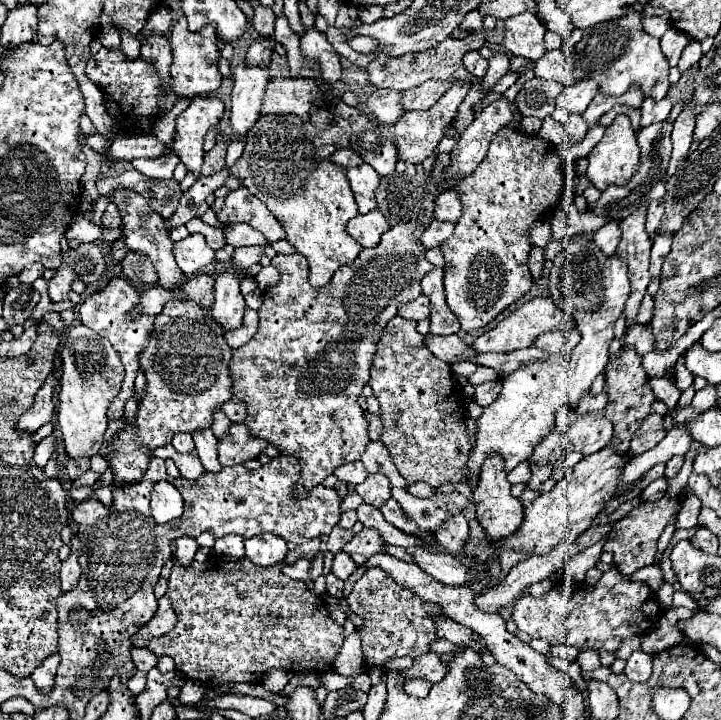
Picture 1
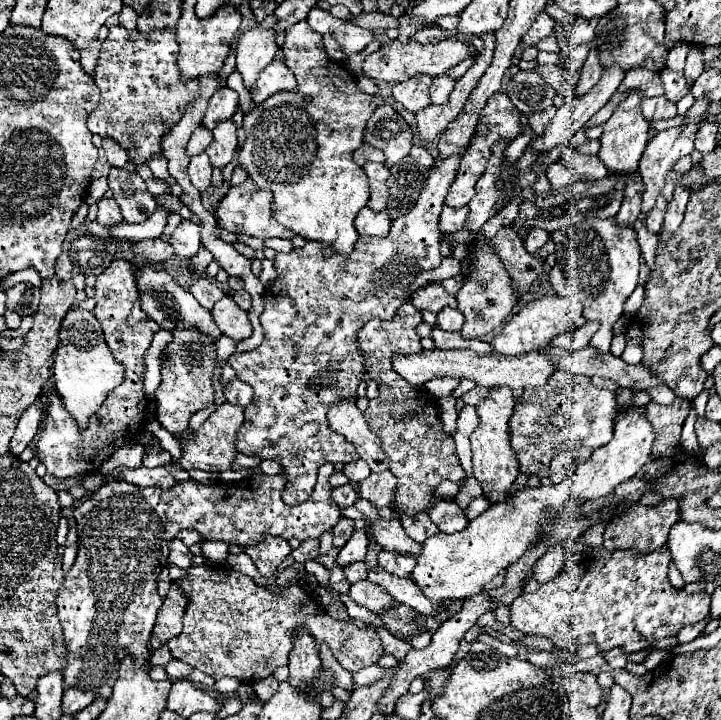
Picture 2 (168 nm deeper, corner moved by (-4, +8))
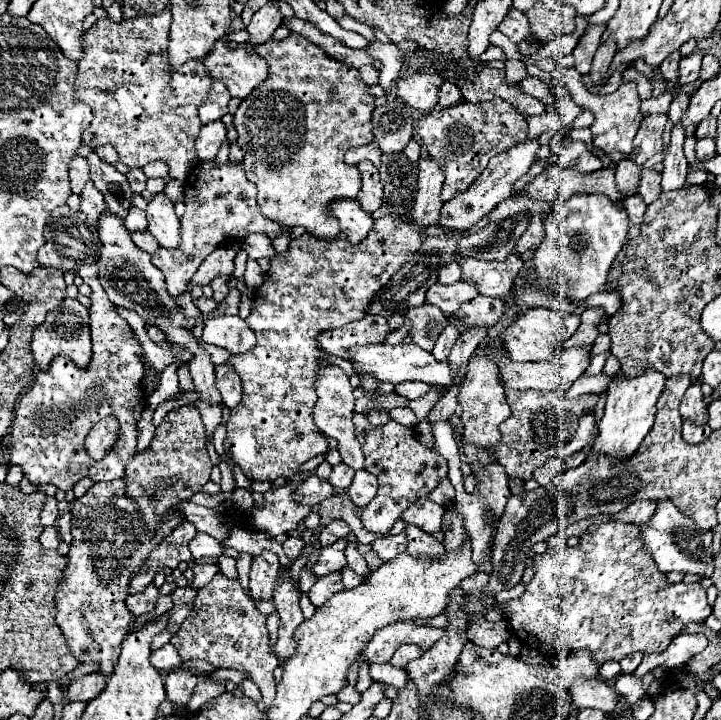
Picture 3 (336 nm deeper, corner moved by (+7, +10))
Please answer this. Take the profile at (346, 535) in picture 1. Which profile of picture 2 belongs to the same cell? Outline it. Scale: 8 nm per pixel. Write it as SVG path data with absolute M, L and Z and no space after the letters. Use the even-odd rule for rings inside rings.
M340 518L340 522L334 526L334 546L342 548L352 536L352 532L354 532L354 520Z

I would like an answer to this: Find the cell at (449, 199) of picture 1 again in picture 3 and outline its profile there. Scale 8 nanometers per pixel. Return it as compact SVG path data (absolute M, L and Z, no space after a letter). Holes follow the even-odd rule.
M495 96L493 100L477 104L463 100L449 108L435 108L419 120L417 134L421 136L427 152L441 164L445 172L441 200L447 202L455 198L455 194L467 190L497 152L511 148L517 144L517 140L525 140L527 122L509 102Z

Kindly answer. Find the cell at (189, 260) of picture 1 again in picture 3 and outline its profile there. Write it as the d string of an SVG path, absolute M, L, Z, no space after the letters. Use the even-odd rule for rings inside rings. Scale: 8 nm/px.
M159 192L147 206L145 210L147 220L149 220L149 232L157 238L157 242L163 248L177 248L181 240L181 224L175 214L173 202Z

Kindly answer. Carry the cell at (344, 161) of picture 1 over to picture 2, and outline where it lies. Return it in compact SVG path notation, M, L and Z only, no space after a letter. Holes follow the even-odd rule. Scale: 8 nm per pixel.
M362 144L354 152L354 162L360 164L360 166L364 166L366 162L380 162L380 164L384 164L384 152L374 148L374 146L370 146L370 144Z

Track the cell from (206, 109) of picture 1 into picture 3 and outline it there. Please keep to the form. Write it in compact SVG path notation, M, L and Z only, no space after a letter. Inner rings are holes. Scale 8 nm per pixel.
M215 80L209 88L209 94L205 98L205 102L199 106L199 118L203 124L209 124L211 120L221 120L227 114L227 102L229 102L231 94L225 88L225 84L221 84L219 80Z

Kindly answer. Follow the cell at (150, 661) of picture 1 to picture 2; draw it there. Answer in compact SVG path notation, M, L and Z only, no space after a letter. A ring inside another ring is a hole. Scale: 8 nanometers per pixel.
M164 644L162 648L154 650L154 654L152 654L152 658L150 658L150 666L166 666L170 660L172 660L170 648Z

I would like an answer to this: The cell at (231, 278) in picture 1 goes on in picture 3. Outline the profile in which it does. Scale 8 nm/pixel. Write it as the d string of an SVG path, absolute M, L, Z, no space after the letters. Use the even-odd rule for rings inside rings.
M221 314L205 320L201 340L205 344L221 346L231 354L241 354L255 344L255 332L247 326L243 318Z

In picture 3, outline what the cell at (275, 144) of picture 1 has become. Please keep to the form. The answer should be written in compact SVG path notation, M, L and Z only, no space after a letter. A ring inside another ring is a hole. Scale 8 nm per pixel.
M297 32L283 40L269 40L261 44L257 54L271 64L269 80L259 84L237 108L233 126L237 128L237 144L245 152L243 168L259 192L259 210L265 218L281 224L283 228L301 226L321 240L335 240L341 234L339 220L331 214L329 206L341 198L357 198L361 190L361 172L345 164L343 154L351 146L369 144L373 96L359 80L357 70L329 58L319 46L311 44Z

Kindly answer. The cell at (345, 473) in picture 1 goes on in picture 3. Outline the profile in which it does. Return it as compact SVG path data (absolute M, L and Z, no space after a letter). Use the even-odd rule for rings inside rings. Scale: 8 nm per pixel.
M341 462L341 464L333 466L333 472L331 472L331 476L329 476L329 482L331 482L335 488L347 490L349 484L353 482L353 476L355 476L355 470Z

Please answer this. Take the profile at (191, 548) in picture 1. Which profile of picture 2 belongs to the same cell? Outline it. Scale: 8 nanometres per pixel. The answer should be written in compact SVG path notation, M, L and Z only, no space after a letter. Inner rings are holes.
M180 538L172 540L168 566L178 566L178 568L190 568L192 566L192 552L184 546L184 542Z

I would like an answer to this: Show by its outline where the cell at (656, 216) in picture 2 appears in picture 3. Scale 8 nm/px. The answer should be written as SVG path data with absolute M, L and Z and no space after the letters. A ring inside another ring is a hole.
M633 194L633 196L627 196L623 200L625 208L627 208L627 214L629 214L629 238L635 238L639 234L639 228L643 224L643 214L645 214L645 202L643 202L643 196L641 194Z

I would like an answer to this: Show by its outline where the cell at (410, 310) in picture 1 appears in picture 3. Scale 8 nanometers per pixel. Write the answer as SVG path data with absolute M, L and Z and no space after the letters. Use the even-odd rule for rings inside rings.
M459 280L455 284L443 286L443 284L433 284L427 290L427 304L433 304L437 308L441 308L441 312L451 318L461 304L473 300L477 296L477 288L465 280Z

